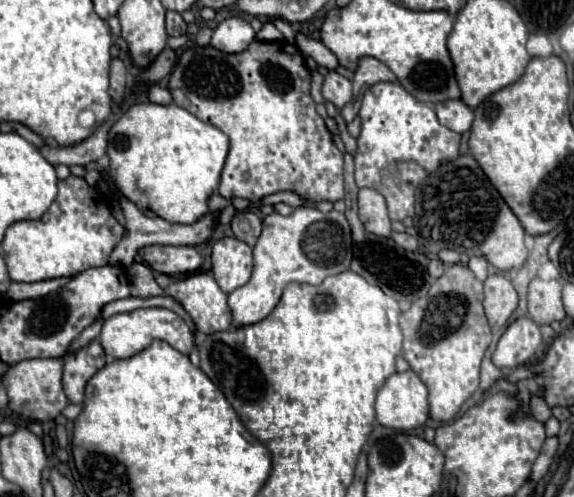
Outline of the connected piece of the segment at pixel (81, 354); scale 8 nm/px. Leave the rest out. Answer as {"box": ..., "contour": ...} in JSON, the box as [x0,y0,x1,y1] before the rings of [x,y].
{"box":[63,341,107,403],"contour":[[[91,341],[87,347],[71,353],[63,361],[63,391],[69,403],[83,403],[83,393],[89,377],[107,363],[105,351],[99,341]]]}

